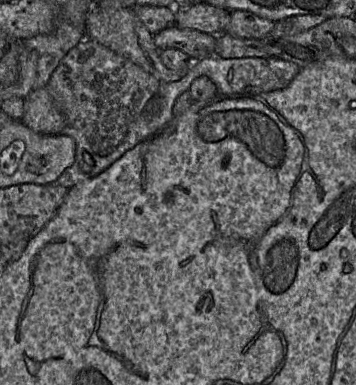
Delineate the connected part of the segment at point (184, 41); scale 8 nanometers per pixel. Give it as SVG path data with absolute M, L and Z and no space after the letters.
M169 26L154 34L154 43L159 50L177 49L189 56L192 61L199 61L214 54L217 35L196 30L178 29Z

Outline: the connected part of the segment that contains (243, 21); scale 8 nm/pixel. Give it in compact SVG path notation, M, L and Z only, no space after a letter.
M236 10L230 13L230 22L225 33L243 39L263 39L270 37L270 32L275 26L275 22L257 16L256 14Z

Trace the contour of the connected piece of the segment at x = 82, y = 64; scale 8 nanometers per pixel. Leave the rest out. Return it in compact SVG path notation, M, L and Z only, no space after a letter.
M84 39L61 60L45 88L65 117L67 126L81 131L97 155L107 156L122 142L129 125L144 112L150 99L159 94L161 84L158 79L128 58L96 41Z

